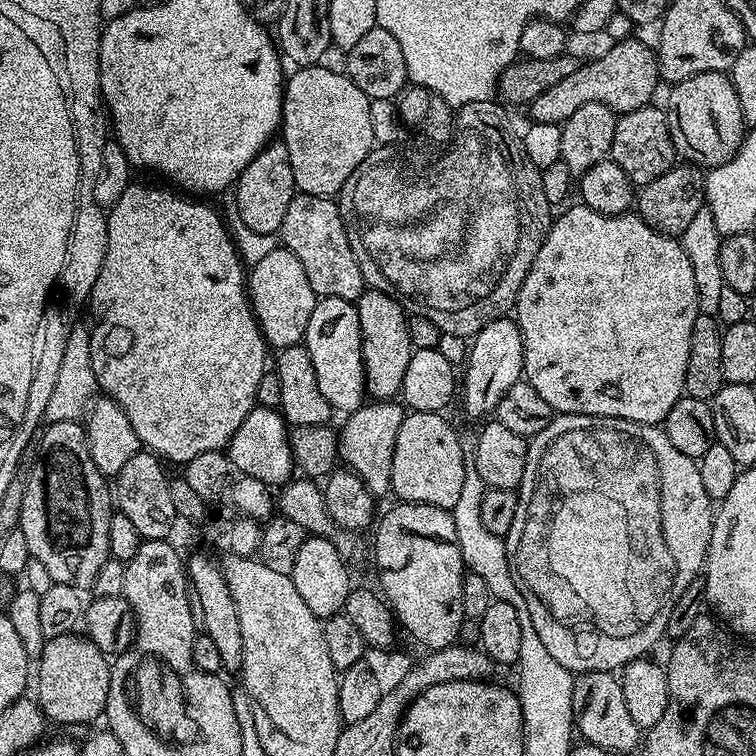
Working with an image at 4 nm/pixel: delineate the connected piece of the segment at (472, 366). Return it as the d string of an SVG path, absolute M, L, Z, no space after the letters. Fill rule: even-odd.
M503 316L486 326L477 336L471 337L472 349L468 352L468 369L462 372L464 412L472 420L483 421L484 415L495 413L499 402L524 375L524 347L522 334L515 319Z

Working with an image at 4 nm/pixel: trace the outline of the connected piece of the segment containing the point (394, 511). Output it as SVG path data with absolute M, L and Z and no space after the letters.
M403 502L393 503L393 508L385 514L384 517L379 517L378 523L375 525L376 530L376 568L380 571L380 585L379 591L382 593L385 600L388 602L389 608L392 609L393 616L396 617L399 627L404 628L417 640L418 643L424 647L424 650L431 650L434 648L445 648L451 644L457 643L461 639L460 631L466 625L466 617L462 610L462 582L466 575L464 566L464 559L460 553L460 547L456 545L458 542L458 534L454 530L454 518L451 511L446 508L439 508L438 506L426 506L425 504L406 504Z

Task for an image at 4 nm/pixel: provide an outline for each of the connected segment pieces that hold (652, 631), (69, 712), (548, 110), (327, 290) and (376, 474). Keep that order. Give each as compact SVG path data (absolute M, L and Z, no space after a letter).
M557 415L551 419L549 424L541 430L536 436L531 437L528 445L528 457L526 458L526 470L522 474L522 482L518 489L518 510L514 518L514 526L510 526L506 537L508 546L508 561L510 562L510 574L514 578L514 586L518 586L518 590L522 594L522 598L526 598L526 606L530 610L530 622L534 622L534 630L538 630L538 638L542 638L542 642L546 645L546 650L553 656L562 666L566 666L566 670L570 670L573 674L582 672L611 672L623 669L624 665L629 664L632 660L639 660L647 657L648 652L668 631L668 623L670 622L670 614L674 610L674 606L678 602L678 598L682 598L682 594L690 586L690 582L694 582L701 575L702 569L705 567L708 558L708 543L712 537L712 522L714 519L714 501L706 494L706 489L702 487L702 474L697 461L691 460L686 454L682 454L682 450L676 449L670 442L670 438L666 438L663 427L653 426L650 424L639 424L638 422L630 422L622 418L610 418L609 416L565 416Z
M76 632L47 640L38 663L40 668L36 700L51 723L74 726L86 724L103 715L109 696L111 663L92 640Z
M638 38L615 41L613 47L598 60L579 65L576 71L531 101L526 112L533 123L550 122L561 125L584 105L606 105L617 114L632 113L647 107L652 94L660 84L659 64L655 51L638 41Z
M303 194L293 196L290 207L286 210L286 218L282 218L278 236L283 247L290 249L294 258L298 258L302 262L302 270L306 270L306 278L310 278L310 286L316 291L317 297L333 296L355 302L365 292L364 275L358 266L358 258L354 258L354 250L348 241L340 205L335 199Z
M397 401L368 402L358 411L349 413L343 428L341 426L339 429L340 460L347 469L361 478L376 498L381 498L384 494L386 496L391 491L394 445L405 415L405 407Z

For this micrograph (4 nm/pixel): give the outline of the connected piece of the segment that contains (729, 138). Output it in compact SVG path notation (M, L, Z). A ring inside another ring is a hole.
M723 72L694 74L694 78L686 78L671 85L670 91L672 93L668 96L666 111L675 151L687 163L704 170L734 158L744 140L746 125L742 118L742 108L738 106L738 96L732 85L731 75Z

